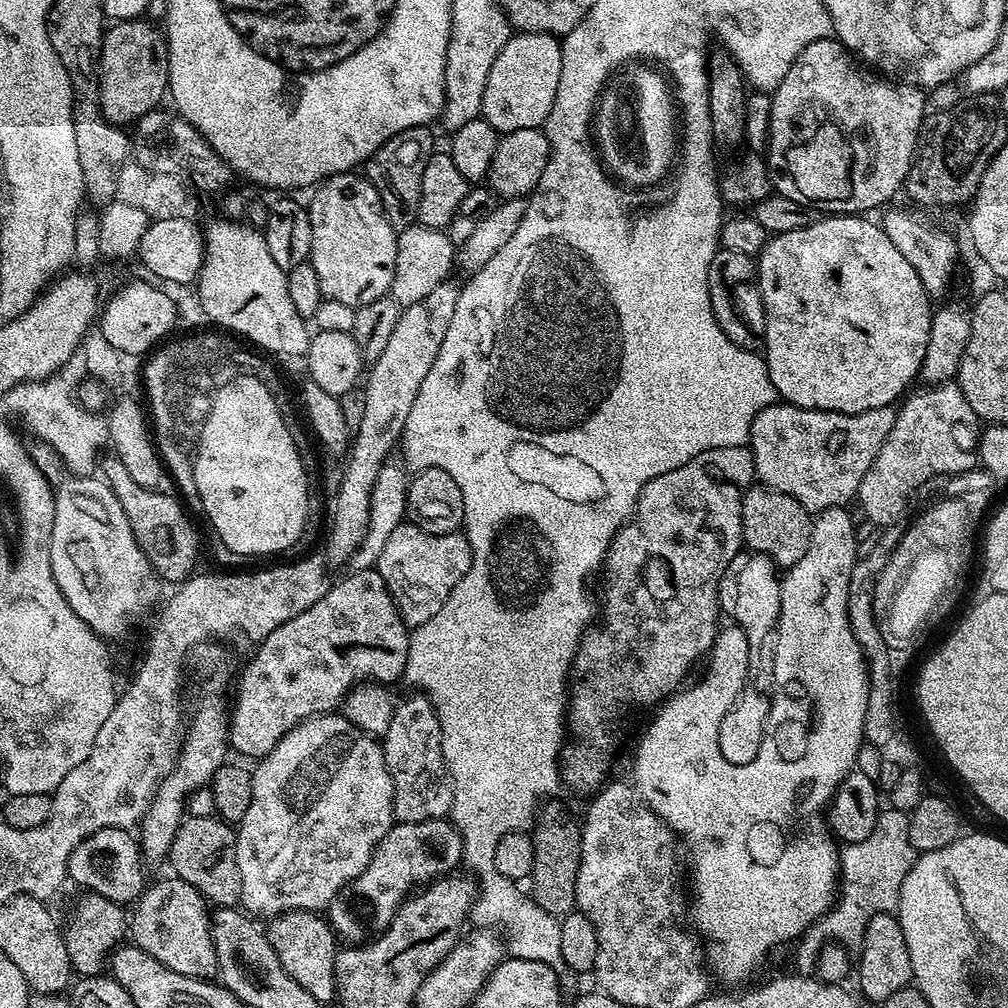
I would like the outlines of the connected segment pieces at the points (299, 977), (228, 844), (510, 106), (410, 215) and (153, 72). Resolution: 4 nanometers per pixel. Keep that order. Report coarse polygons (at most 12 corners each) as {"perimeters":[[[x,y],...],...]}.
{"perimeters":[[[282,912],[266,931],[282,970],[337,999],[338,937],[323,915]],[[181,820],[166,860],[209,905],[240,904],[236,828]],[[513,34],[486,78],[497,134],[540,128],[562,74],[561,41]],[[428,126],[402,130],[366,162],[390,226],[418,221]],[[148,18],[115,21],[100,109],[131,125],[168,92],[168,45]]]}

